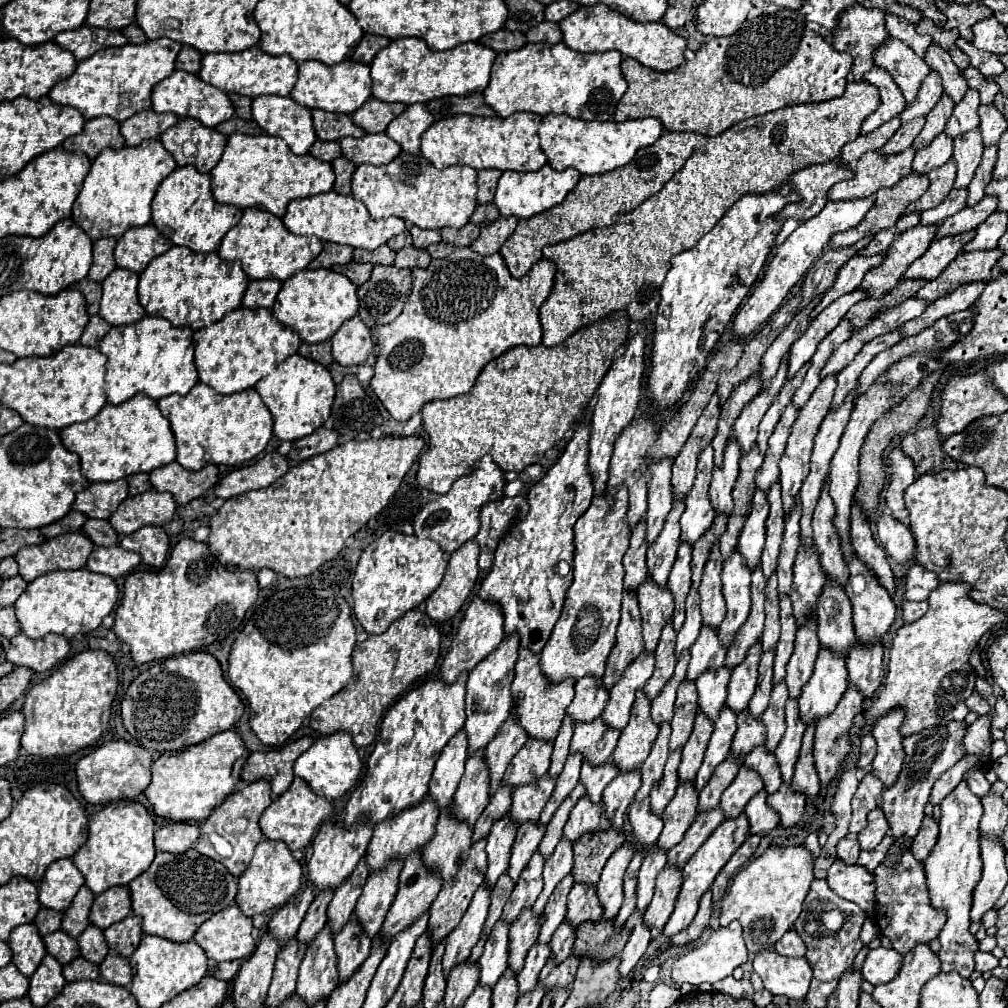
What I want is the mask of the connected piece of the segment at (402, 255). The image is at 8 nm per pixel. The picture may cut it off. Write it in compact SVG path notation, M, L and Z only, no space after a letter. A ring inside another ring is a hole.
M406 247L406 249L400 249L396 253L396 261L394 265L398 269L402 267L408 267L408 269L414 269L414 267L426 267L430 263L430 253L426 249L416 249L416 247Z

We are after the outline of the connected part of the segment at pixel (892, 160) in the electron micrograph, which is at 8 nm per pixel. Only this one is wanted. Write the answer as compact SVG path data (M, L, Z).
M906 149L898 155L880 155L868 151L854 163L854 177L850 181L840 181L828 191L828 201L846 201L846 199L866 199L880 189L894 187L900 179L912 173L910 165L914 151Z

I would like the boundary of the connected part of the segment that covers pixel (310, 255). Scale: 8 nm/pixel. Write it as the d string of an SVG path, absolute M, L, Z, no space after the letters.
M246 209L244 217L236 227L232 227L218 249L218 255L226 261L240 261L244 273L250 279L278 279L286 281L318 257L322 251L322 241L318 237L294 235L286 229L280 217L274 217L266 209Z

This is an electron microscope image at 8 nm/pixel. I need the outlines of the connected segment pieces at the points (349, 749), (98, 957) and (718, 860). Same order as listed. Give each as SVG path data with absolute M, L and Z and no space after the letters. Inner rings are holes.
M336 731L332 735L320 737L306 753L302 753L294 763L294 775L304 779L316 795L322 795L326 799L340 799L346 791L354 789L362 779L362 759L358 755L358 749L346 731Z
M90 925L80 937L78 937L78 945L80 945L80 953L82 957L86 957L88 961L100 965L104 961L104 957L108 955L108 943L104 939L104 931L96 925Z
M738 815L736 819L726 819L726 821L706 839L706 843L698 849L698 853L688 861L688 865L682 869L684 881L682 881L680 895L678 895L678 899L676 899L674 913L670 915L668 923L666 923L664 929L662 929L662 933L664 933L666 937L672 937L672 935L684 931L686 925L692 923L692 919L694 919L694 915L696 915L696 911L698 911L698 901L700 901L700 897L712 887L716 875L718 875L718 873L722 871L722 867L730 861L730 857L734 855L734 851L746 841L746 837L748 837L748 821L746 821L744 815Z

